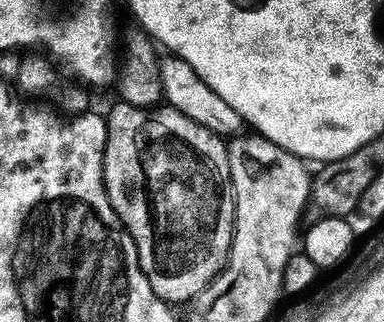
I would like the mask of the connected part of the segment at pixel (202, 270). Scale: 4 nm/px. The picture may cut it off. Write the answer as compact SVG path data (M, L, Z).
M120 100L107 113L103 156L105 191L137 249L137 259L151 288L164 302L188 303L225 267L233 239L233 186L229 182L229 147L220 134L195 124L172 108L144 110Z

